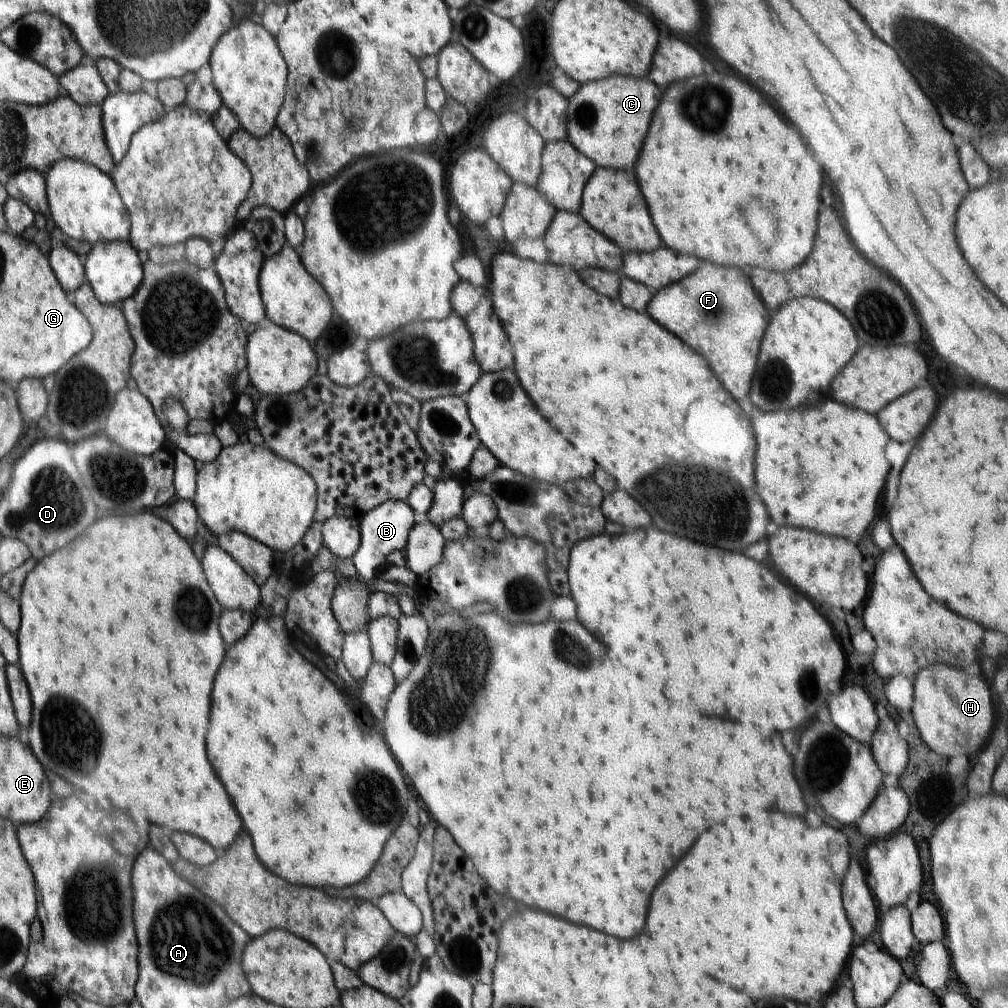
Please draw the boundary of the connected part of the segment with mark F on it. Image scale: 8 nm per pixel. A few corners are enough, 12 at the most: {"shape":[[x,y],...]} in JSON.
{"shape":[[701,262],[646,311],[748,398],[770,312]]}

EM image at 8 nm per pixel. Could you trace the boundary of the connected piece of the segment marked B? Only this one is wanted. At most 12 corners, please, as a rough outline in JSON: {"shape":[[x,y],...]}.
{"shape":[[385,500],[359,521],[351,559],[364,584],[378,579],[391,552],[404,554],[418,517]]}

